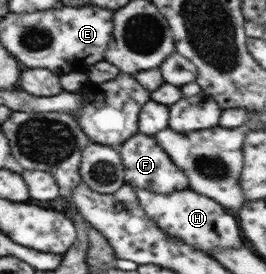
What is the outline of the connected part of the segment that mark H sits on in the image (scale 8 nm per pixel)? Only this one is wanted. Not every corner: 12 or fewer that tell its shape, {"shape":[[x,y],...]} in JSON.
{"shape":[[136,188],[169,237],[211,254],[241,248],[237,218],[194,190]]}

